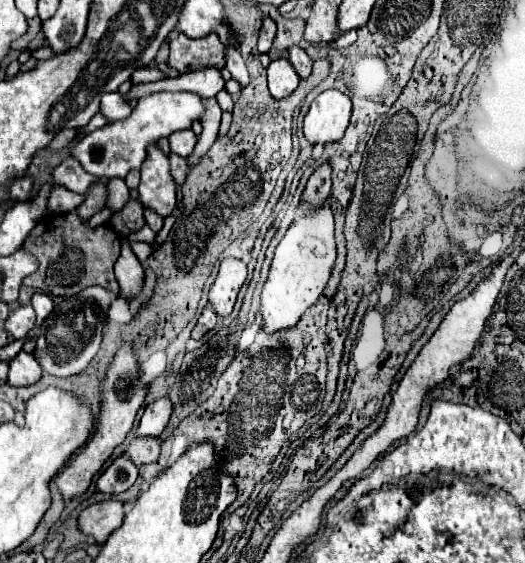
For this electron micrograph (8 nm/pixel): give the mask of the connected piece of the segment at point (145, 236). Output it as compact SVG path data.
M144 225L144 229L140 231L140 233L134 233L134 239L128 239L130 243L136 243L136 241L142 241L142 243L148 243L148 245L152 245L154 249L156 249L156 233L148 227L148 225Z

